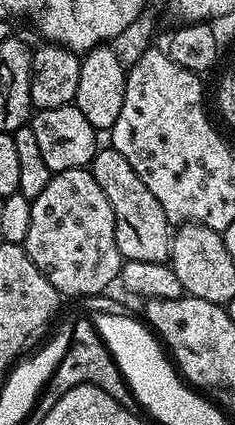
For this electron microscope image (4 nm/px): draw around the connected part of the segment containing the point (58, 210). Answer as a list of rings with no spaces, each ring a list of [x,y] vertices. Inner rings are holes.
[[[83,167],[80,169],[69,169],[68,171],[60,171],[53,174],[50,182],[44,191],[37,195],[34,200],[31,200],[32,207],[32,223],[28,226],[28,235],[25,239],[26,254],[32,259],[32,263],[36,263],[36,267],[44,275],[44,279],[48,279],[48,283],[52,283],[52,287],[56,287],[56,291],[63,298],[66,297],[94,297],[97,293],[102,293],[110,284],[119,280],[123,258],[120,251],[116,247],[116,223],[112,215],[112,203],[108,203],[108,195],[104,195],[104,191],[100,191],[100,183],[96,183],[96,179],[92,179],[89,168]]]

